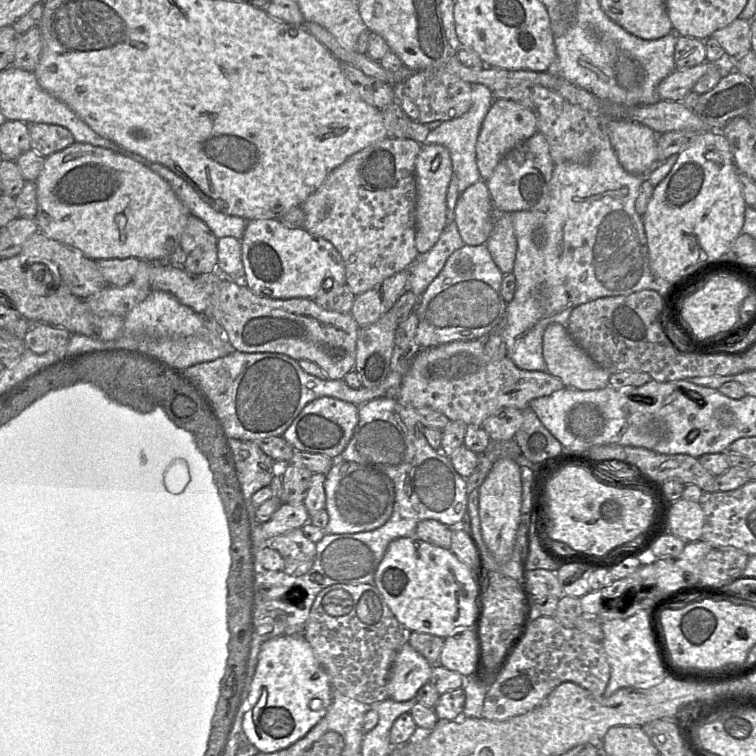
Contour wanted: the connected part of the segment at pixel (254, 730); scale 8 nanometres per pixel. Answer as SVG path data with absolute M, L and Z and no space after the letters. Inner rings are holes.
M303 635L280 636L261 646L251 690L239 712L244 712L242 728L249 741L263 753L288 748L303 738L327 714L332 703L332 685L329 675L316 658Z

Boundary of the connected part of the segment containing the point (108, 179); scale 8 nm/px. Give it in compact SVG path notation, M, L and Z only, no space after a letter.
M75 142L46 157L35 181L38 231L50 239L80 250L95 261L134 257L150 262L180 259L180 240L190 212L169 183L143 163L110 149Z

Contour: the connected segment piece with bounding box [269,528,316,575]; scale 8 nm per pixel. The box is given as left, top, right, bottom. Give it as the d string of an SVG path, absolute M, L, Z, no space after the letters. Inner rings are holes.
M297 528L284 533L269 542L269 547L279 552L285 562L284 572L293 575L302 562L314 560L316 545Z

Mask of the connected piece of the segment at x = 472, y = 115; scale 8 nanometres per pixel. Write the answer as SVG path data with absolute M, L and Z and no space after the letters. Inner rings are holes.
M471 84L471 87L472 105L469 110L458 118L443 121L439 127L428 133L423 142L424 145L439 144L449 150L453 174L458 180L459 194L481 180L476 161L476 142L483 120L494 101L494 94L486 86L482 84Z

